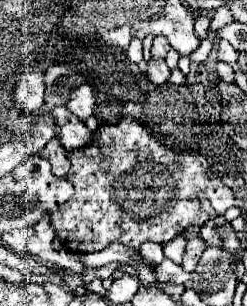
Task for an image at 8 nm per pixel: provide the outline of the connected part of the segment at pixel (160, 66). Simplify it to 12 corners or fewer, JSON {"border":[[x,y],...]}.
{"border":[[149,61],[149,79],[167,83],[171,70],[165,61]]}

